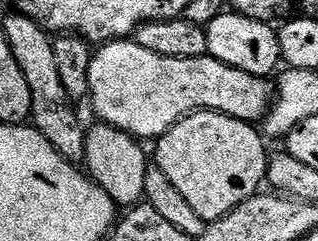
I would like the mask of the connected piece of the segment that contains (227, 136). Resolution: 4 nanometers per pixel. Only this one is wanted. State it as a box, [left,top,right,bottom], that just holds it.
[151,110,270,222]

